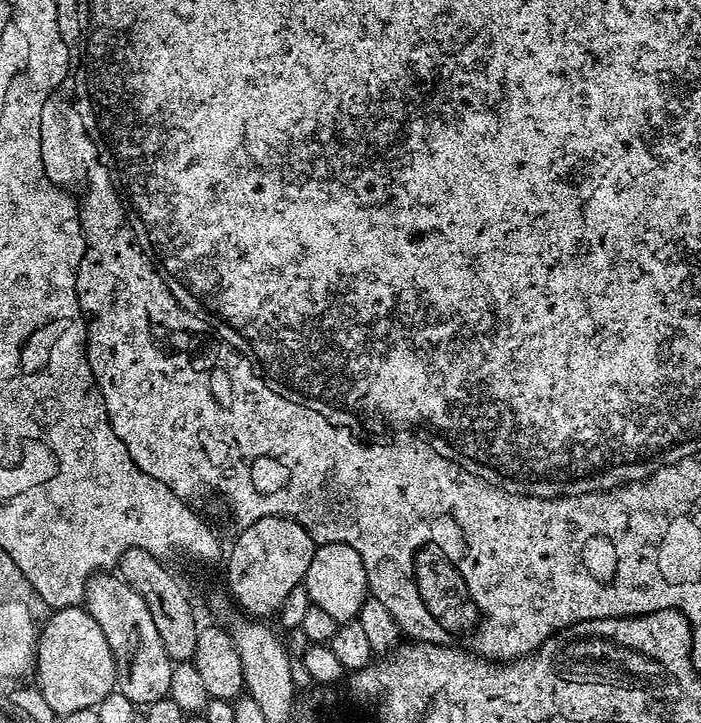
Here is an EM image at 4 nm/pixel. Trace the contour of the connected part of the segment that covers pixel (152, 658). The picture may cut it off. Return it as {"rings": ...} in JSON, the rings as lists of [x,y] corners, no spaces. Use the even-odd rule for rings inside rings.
{"rings":[[[101,570],[88,577],[84,585],[83,607],[98,622],[106,642],[110,644],[116,663],[116,688],[136,706],[147,706],[169,695],[173,661],[166,654],[162,638],[150,619],[146,602],[119,575]]]}

